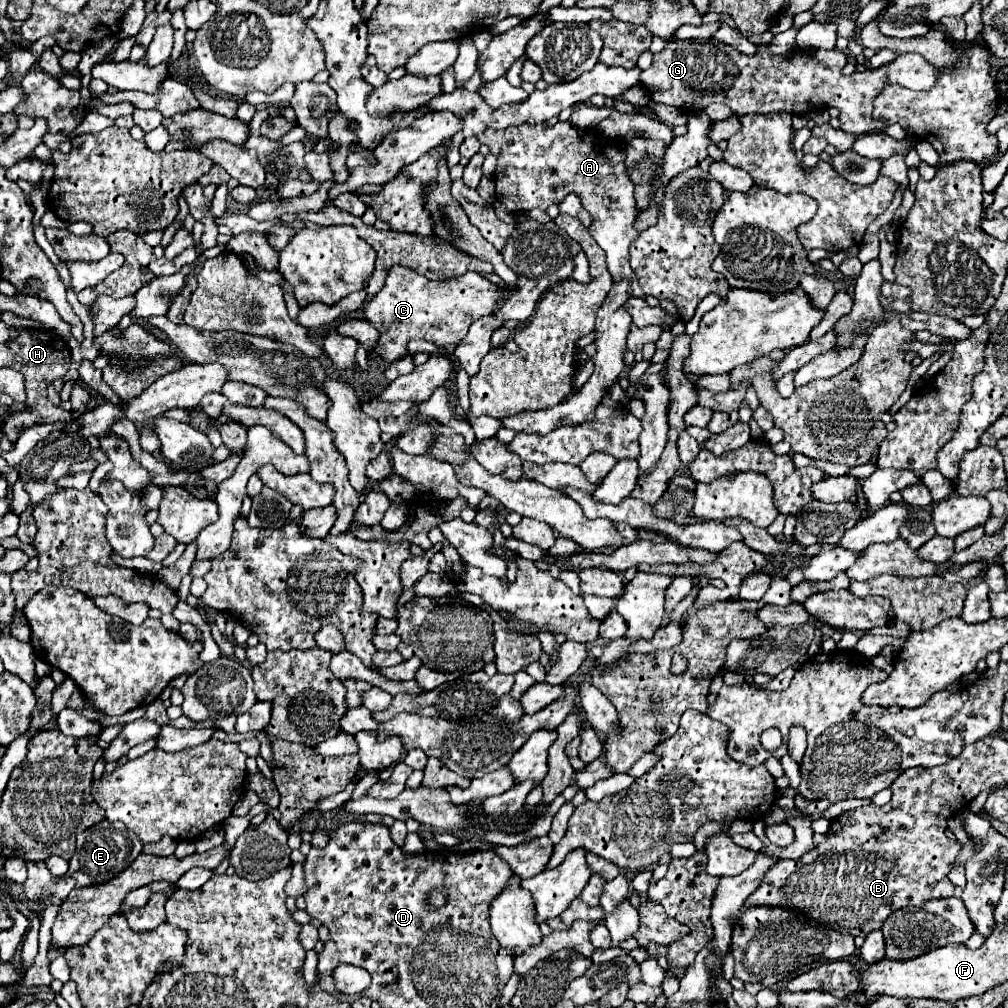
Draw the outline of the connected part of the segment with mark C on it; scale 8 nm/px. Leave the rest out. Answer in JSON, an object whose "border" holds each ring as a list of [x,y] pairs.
{"border":[[[394,266],[384,288],[364,308],[364,316],[380,332],[374,354],[394,362],[406,356],[406,344],[410,338],[424,338],[436,346],[458,346],[470,324],[492,314],[500,302],[504,302],[504,296],[498,286],[480,278],[476,272],[468,272],[456,280],[432,282],[414,270]]]}

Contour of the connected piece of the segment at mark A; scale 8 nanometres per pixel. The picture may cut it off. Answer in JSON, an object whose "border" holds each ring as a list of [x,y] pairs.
{"border":[[[558,122],[552,128],[546,124],[528,124],[528,126],[508,128],[508,130],[484,130],[476,138],[480,138],[480,144],[486,144],[490,148],[490,154],[494,154],[498,160],[494,170],[496,196],[510,212],[518,214],[518,210],[530,212],[534,208],[548,210],[550,204],[561,203],[568,194],[574,192],[582,200],[582,206],[592,216],[592,226],[588,228],[588,232],[598,242],[598,246],[606,252],[606,262],[612,278],[622,278],[622,276],[632,278],[632,286],[630,286],[632,296],[644,298],[644,292],[640,290],[636,282],[636,274],[632,272],[630,260],[628,260],[628,248],[632,240],[638,236],[638,232],[634,230],[634,222],[636,222],[634,184],[628,176],[628,166],[624,164],[626,154],[624,154],[622,140],[604,136],[598,132],[598,128],[580,130],[570,122]]]}

